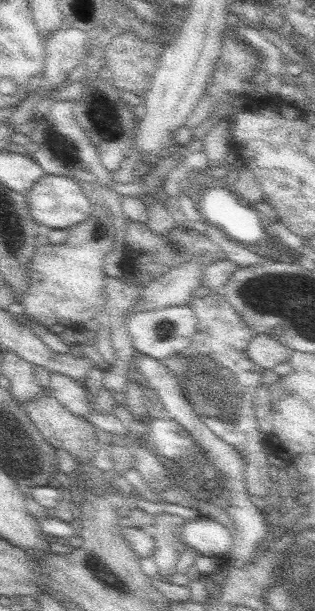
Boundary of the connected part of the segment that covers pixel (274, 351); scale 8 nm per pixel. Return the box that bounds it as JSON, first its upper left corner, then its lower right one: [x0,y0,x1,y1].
[247,335,293,369]

